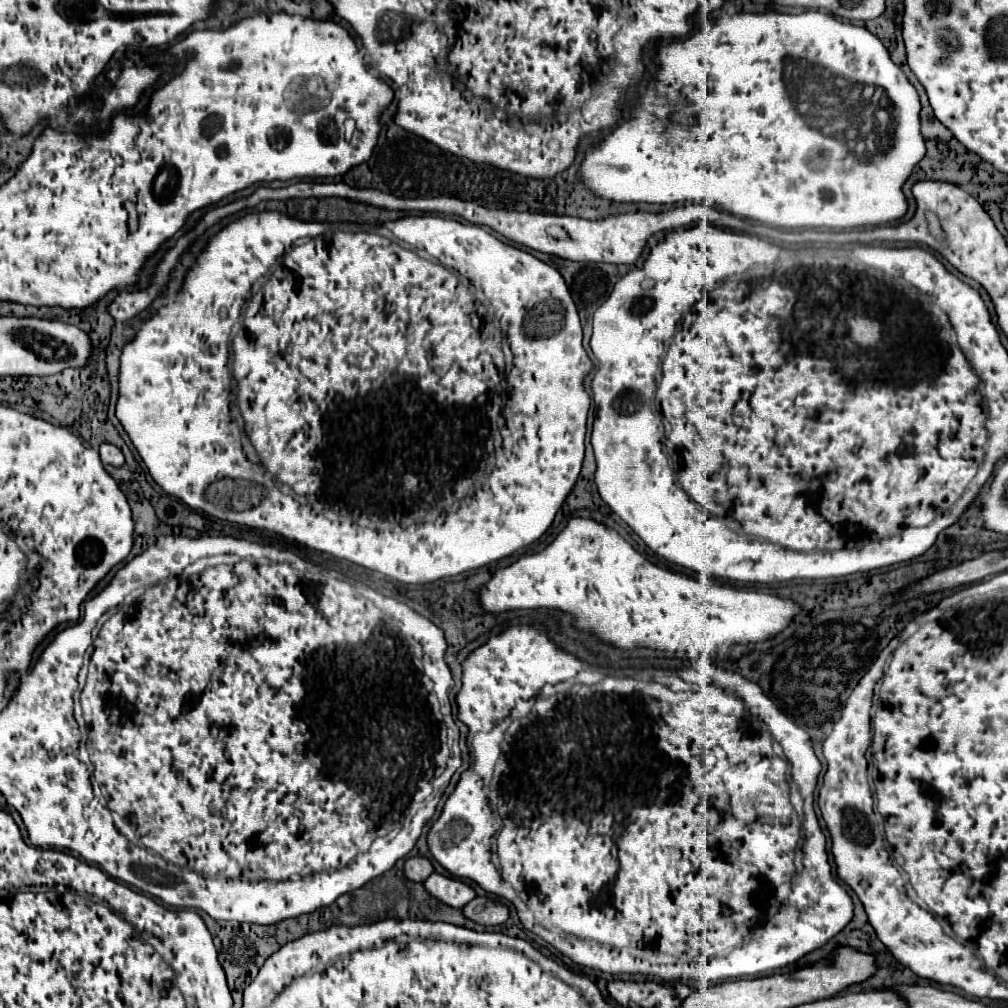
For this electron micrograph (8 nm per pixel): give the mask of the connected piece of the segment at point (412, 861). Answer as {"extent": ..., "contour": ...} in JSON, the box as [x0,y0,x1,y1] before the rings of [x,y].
{"extent":[404,858,432,882],"contour":[[[406,858],[404,862],[404,876],[412,882],[422,882],[422,878],[426,878],[426,874],[432,874],[432,864],[428,858]]]}

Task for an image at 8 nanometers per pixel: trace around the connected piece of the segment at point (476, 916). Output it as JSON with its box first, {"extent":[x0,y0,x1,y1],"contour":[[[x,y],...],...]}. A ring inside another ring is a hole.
{"extent":[462,898,508,926],"contour":[[[474,898],[462,908],[462,914],[482,926],[498,926],[508,920],[508,908],[496,904],[492,898]]]}

